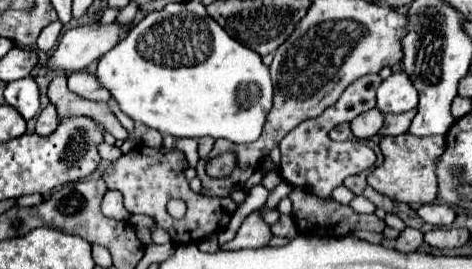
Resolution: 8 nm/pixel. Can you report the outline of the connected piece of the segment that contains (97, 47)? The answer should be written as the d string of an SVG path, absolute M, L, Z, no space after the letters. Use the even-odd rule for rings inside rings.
M87 24L73 30L67 30L61 36L61 42L57 46L57 52L53 54L49 66L79 72L87 68L91 62L99 60L103 54L107 54L121 36L131 28L131 24Z

